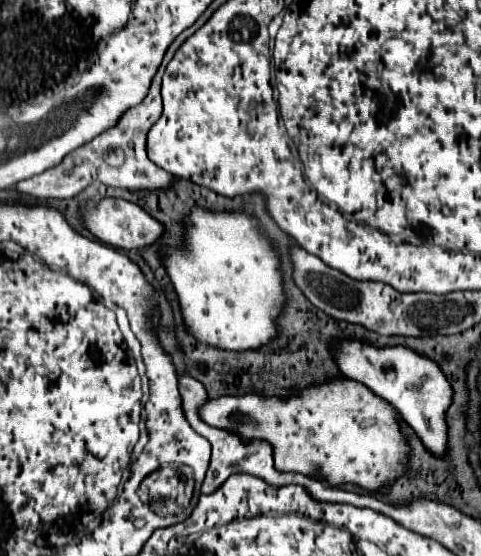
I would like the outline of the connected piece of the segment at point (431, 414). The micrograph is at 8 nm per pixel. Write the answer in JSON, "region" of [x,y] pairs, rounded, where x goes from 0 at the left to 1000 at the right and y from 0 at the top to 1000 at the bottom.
{"region":[[[711,613],[711,621],[703,621],[699,656],[719,678],[757,689],[786,714],[811,721],[906,826],[931,818],[927,739],[940,728],[944,703],[902,646],[836,621],[782,624],[765,613]]]}

